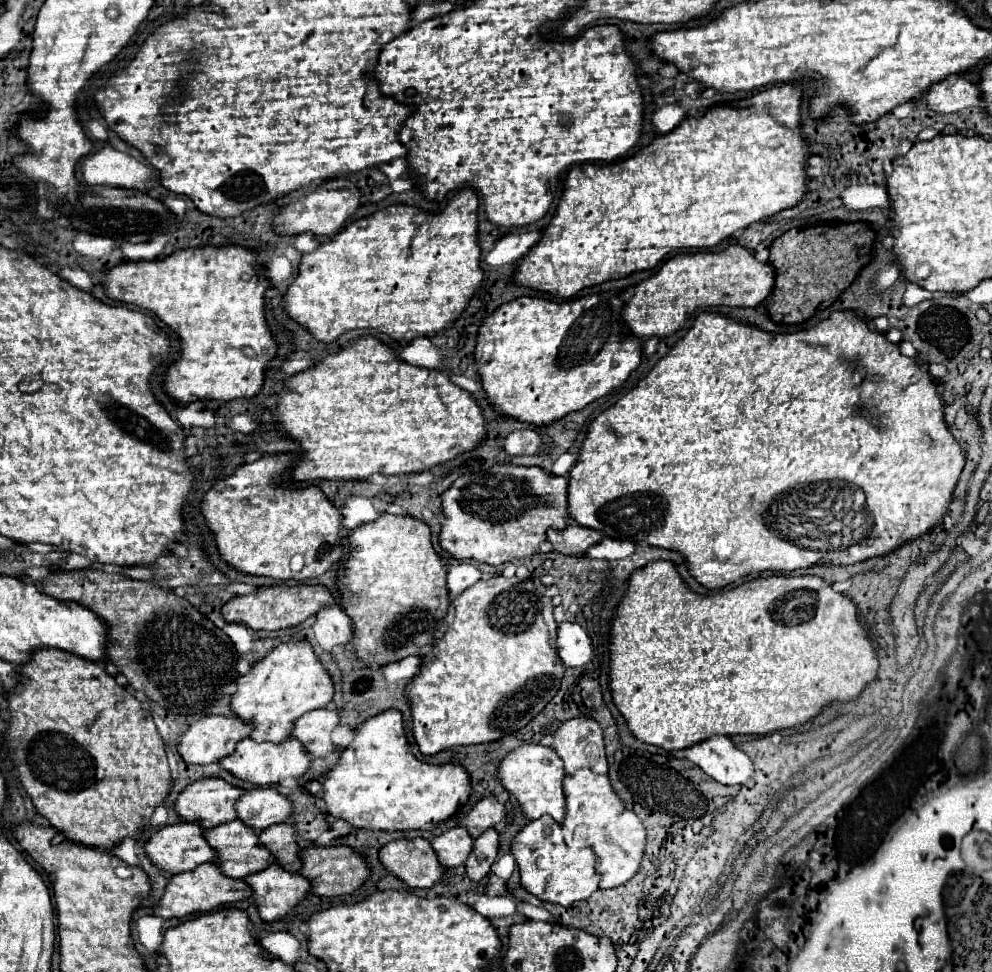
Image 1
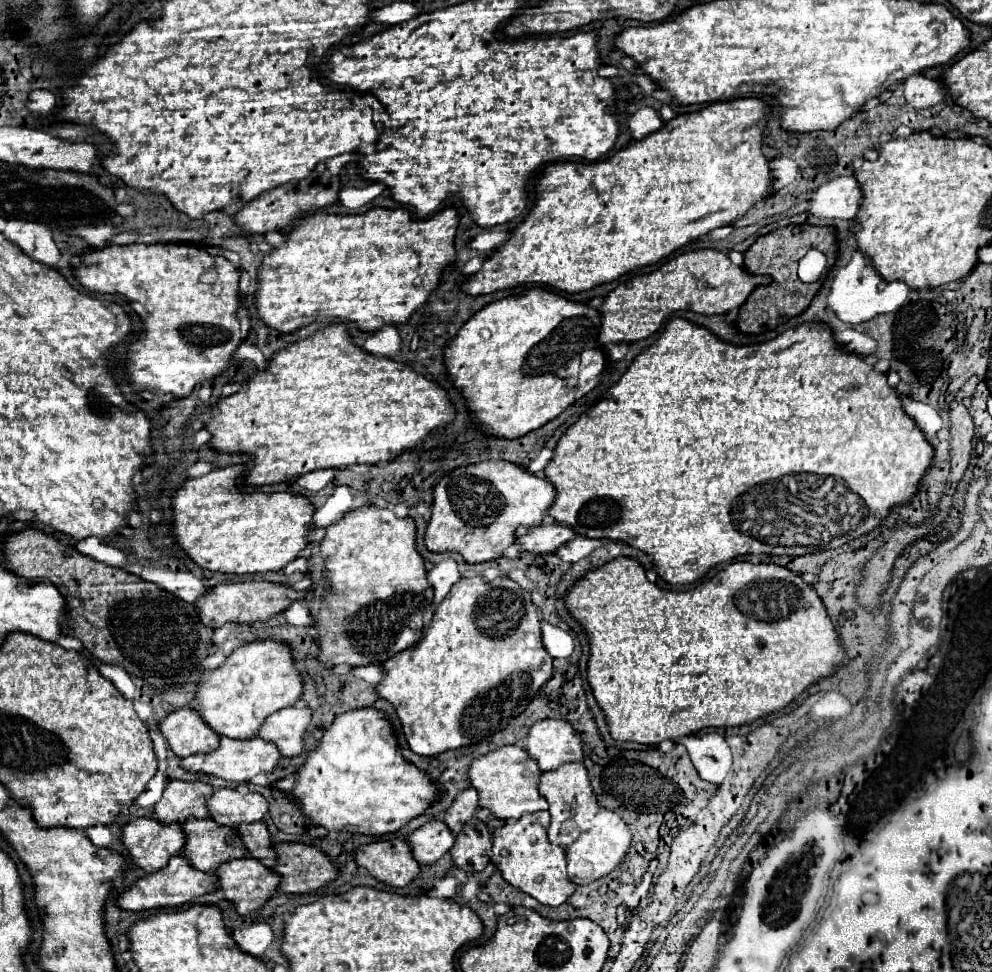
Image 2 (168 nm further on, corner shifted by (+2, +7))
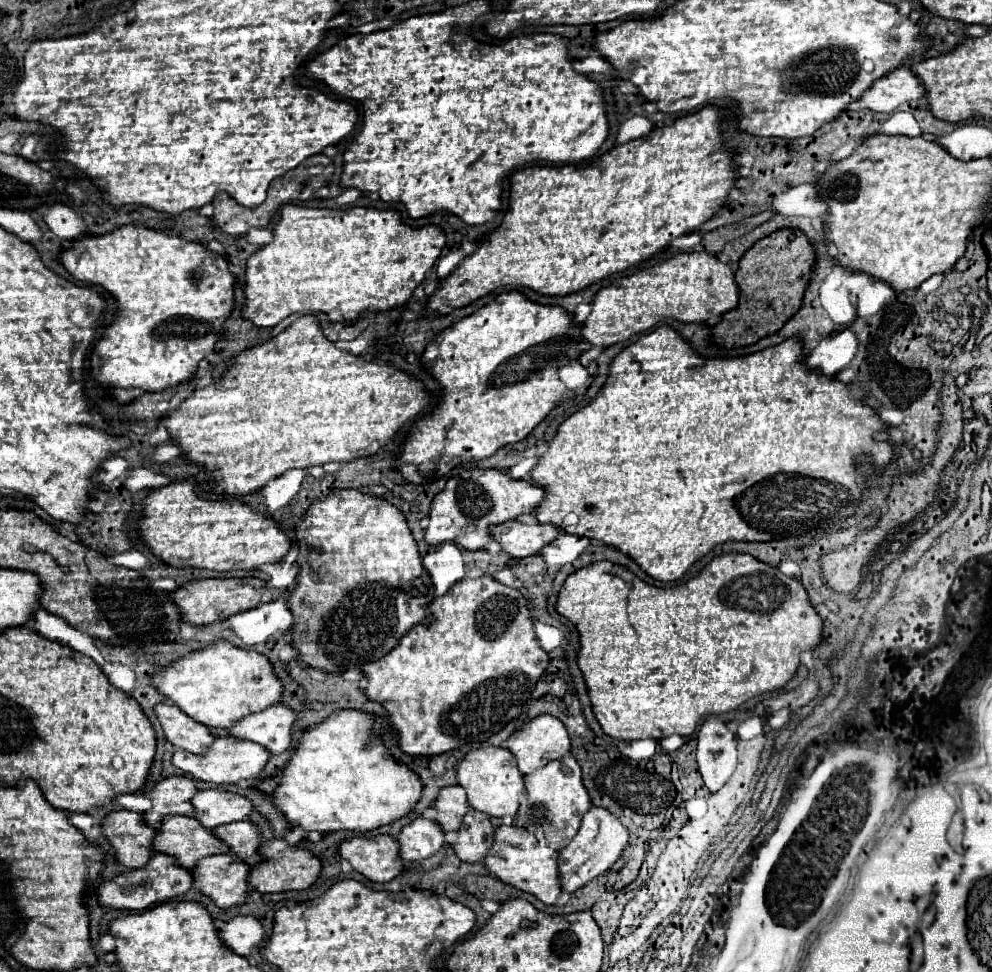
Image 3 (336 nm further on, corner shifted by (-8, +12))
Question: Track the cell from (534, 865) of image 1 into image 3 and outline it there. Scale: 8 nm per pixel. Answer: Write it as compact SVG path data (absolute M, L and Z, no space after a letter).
M502 824L494 832L494 846L484 858L484 864L490 874L518 890L534 894L544 904L556 904L562 894L562 882L558 880L558 850L538 842L538 838L522 826Z

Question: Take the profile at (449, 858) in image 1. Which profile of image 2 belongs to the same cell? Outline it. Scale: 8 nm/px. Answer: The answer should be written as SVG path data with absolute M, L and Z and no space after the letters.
M428 821L414 833L410 833L408 845L412 857L420 865L430 865L450 851L450 847L454 845L454 835L450 829L446 829L444 821Z

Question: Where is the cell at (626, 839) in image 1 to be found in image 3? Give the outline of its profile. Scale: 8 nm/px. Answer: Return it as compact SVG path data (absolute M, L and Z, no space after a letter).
M590 808L590 812L582 818L582 826L572 842L560 850L558 856L558 872L562 878L564 892L576 892L596 876L604 874L612 868L612 864L622 856L624 848L628 846L628 830L626 826L606 808Z

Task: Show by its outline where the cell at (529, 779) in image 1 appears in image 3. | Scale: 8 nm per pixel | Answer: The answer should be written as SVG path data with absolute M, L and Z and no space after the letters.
M486 746L468 752L458 766L458 784L466 788L468 802L474 810L500 818L516 816L520 808L520 796L526 794L524 774L518 772L518 764L514 764L514 754L506 748L496 748L496 746Z

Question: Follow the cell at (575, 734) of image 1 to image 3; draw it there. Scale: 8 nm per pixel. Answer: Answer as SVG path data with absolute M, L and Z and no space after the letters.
M542 714L514 732L504 746L516 756L520 772L530 774L544 768L548 762L570 754L572 742L566 726L558 718Z

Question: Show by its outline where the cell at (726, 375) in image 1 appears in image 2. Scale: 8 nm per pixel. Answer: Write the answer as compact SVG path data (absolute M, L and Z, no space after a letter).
M670 319L660 337L640 355L636 355L626 373L614 387L608 389L606 397L600 399L600 403L602 409L600 405L596 413L592 407L586 409L556 443L554 455L544 469L546 479L552 481L556 489L556 499L554 505L550 505L548 515L554 517L556 523L568 525L572 531L576 531L576 535L622 541L630 547L638 547L652 557L658 577L670 585L694 583L714 565L736 559L738 555L766 553L796 557L822 549L842 547L846 541L870 533L894 505L900 505L900 501L914 497L926 469L932 463L932 445L926 441L922 431L916 429L914 421L904 413L900 395L896 389L888 387L886 375L876 373L864 357L840 351L832 339L832 331L822 331L822 323L802 323L794 329L784 331L772 341L734 347L714 337L708 329L692 325L686 319Z

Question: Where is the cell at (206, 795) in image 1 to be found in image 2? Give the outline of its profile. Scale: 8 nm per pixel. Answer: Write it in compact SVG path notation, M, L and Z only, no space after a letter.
M170 781L164 789L162 799L154 805L154 819L162 825L170 825L170 823L184 823L188 817L196 817L196 819L204 819L208 817L208 809L204 809L204 801L214 793L214 787L206 785L206 783L188 783L188 781Z

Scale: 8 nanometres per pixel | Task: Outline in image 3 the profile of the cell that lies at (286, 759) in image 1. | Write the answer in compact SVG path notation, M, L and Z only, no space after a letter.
M222 736L222 738L216 738L214 744L210 746L210 750L200 756L190 754L182 748L176 748L176 752L172 756L172 764L198 780L208 780L214 784L236 784L236 782L240 782L240 778L244 778L244 780L256 778L268 764L270 756L272 754L266 752L260 744L254 744L250 740L230 740L230 736Z

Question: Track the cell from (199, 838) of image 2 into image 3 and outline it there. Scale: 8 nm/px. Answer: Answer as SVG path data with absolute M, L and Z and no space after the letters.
M166 816L154 840L156 852L178 856L178 864L192 870L198 860L214 854L230 852L224 840L212 836L212 830L202 828L192 816Z

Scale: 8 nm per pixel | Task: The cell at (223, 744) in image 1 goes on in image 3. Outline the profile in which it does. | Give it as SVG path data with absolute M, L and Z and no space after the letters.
M158 704L154 708L166 738L178 746L184 748L192 754L202 754L206 752L206 748L210 748L212 744L212 736L210 736L210 728L198 724L196 720L190 720L190 716L186 716L186 712L182 712L178 706L170 706L170 704Z

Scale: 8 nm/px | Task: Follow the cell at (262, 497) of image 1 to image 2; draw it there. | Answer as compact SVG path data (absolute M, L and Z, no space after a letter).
M232 465L184 481L172 495L172 535L176 537L176 543L186 551L186 555L202 569L228 575L280 571L306 547L306 533L310 531L308 523L312 521L314 509L304 497L296 497L290 493L266 495L242 491L238 485L238 477L242 475L242 471L244 467Z

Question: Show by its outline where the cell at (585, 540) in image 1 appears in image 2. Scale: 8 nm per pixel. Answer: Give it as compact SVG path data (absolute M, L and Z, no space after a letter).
M540 525L540 527L518 527L516 543L524 553L544 555L554 553L564 541L570 541L576 533L566 525Z

